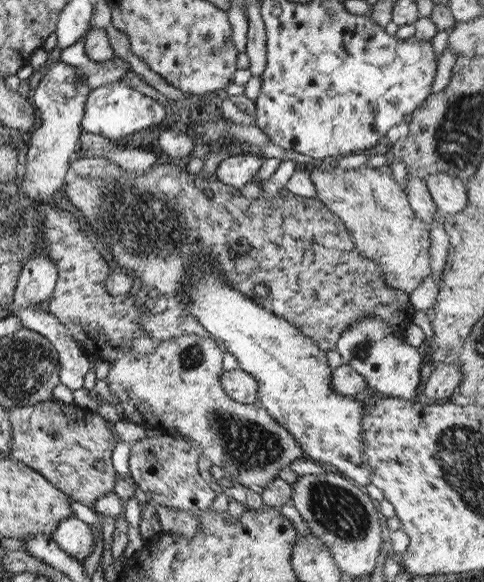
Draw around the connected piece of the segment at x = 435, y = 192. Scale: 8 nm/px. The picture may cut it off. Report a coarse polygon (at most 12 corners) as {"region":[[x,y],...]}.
{"region":[[449,173],[424,179],[435,208],[459,213],[467,205],[465,182]]}

